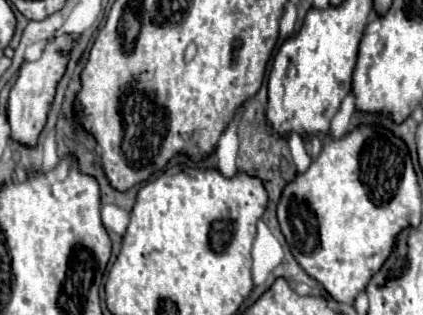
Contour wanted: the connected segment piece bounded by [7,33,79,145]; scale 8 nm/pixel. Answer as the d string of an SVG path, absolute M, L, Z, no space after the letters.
M57 33L51 37L37 61L23 61L19 69L19 77L11 89L9 95L9 105L7 105L7 115L9 115L9 125L11 125L11 137L19 141L21 145L35 145L37 137L45 125L49 107L53 103L55 87L59 79L63 77L69 61L69 53L73 49L73 43L79 39L77 33Z

